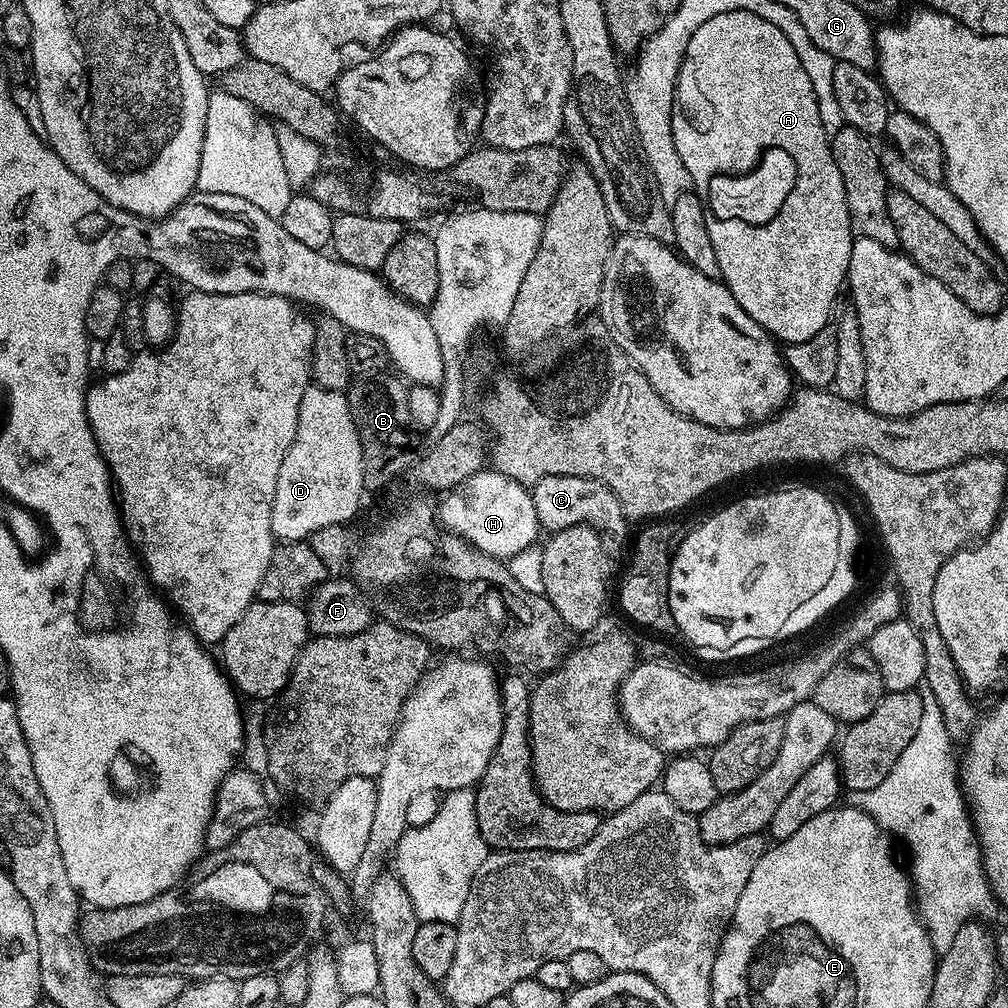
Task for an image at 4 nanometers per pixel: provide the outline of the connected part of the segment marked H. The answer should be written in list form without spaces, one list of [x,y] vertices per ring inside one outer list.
[[[485,470],[470,474],[458,486],[443,493],[444,501],[438,504],[438,520],[449,533],[467,540],[482,554],[507,562],[512,556],[537,543],[536,535],[542,532],[538,514],[534,510],[531,491],[525,485],[506,478],[506,474]]]

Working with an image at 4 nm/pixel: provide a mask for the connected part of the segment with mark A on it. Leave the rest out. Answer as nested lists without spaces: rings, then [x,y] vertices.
[[[746,10],[714,14],[714,18],[702,22],[702,26],[694,30],[690,46],[686,46],[686,54],[678,74],[672,107],[672,133],[678,158],[682,158],[682,166],[692,179],[692,188],[702,194],[710,242],[714,242],[714,255],[718,257],[719,279],[727,284],[738,306],[742,306],[742,310],[746,310],[746,314],[750,314],[750,318],[754,318],[758,326],[766,329],[784,346],[806,342],[806,338],[814,338],[818,330],[829,327],[837,307],[836,295],[839,294],[840,288],[842,292],[848,278],[854,233],[846,206],[842,174],[838,174],[838,162],[834,162],[830,137],[826,130],[822,130],[822,118],[818,118],[814,86],[810,86],[810,77],[806,75],[806,70],[802,70],[802,62],[798,62],[798,54],[794,54],[794,46],[790,46],[786,34],[782,34],[778,26],[766,22],[766,18],[758,18],[758,14],[750,14]]]

